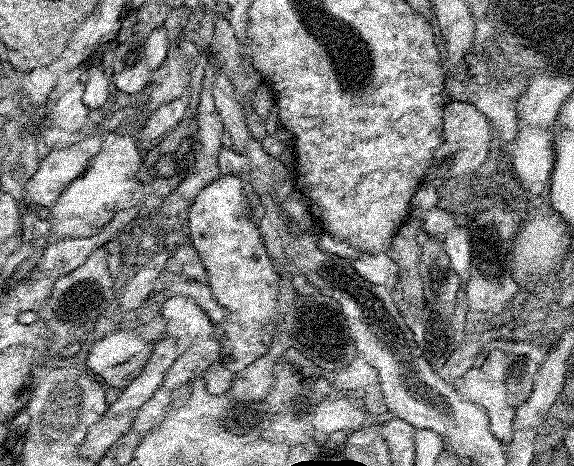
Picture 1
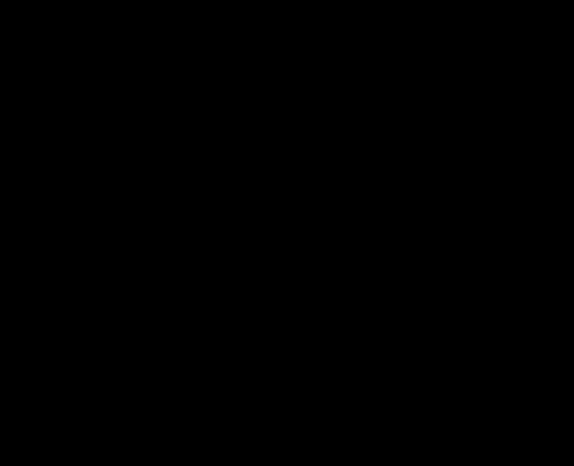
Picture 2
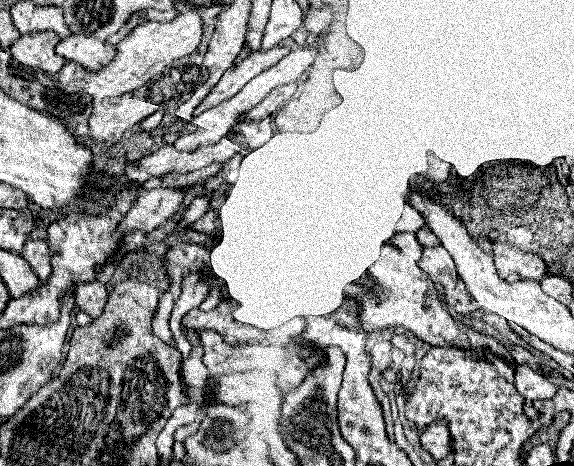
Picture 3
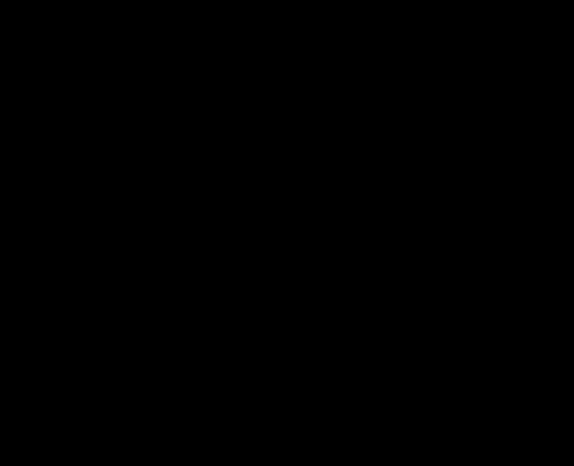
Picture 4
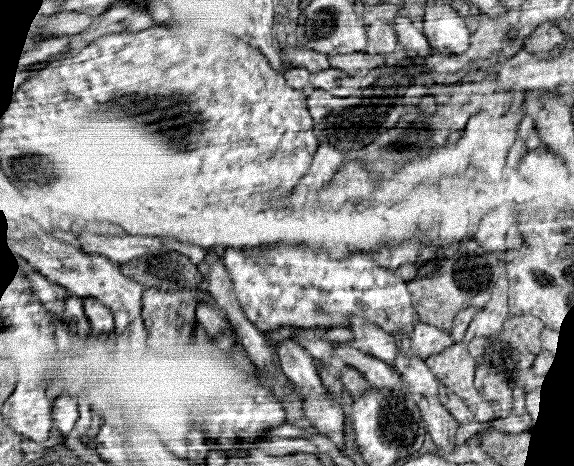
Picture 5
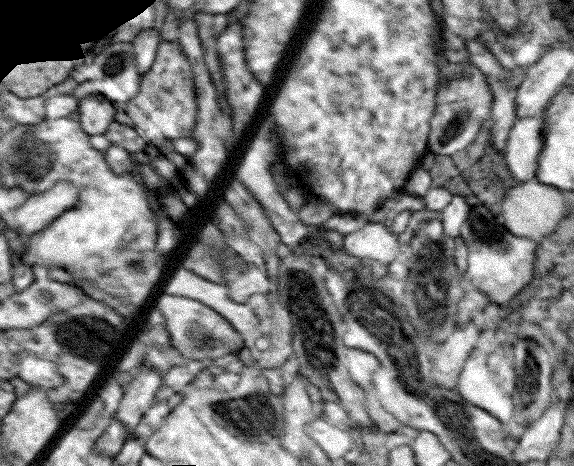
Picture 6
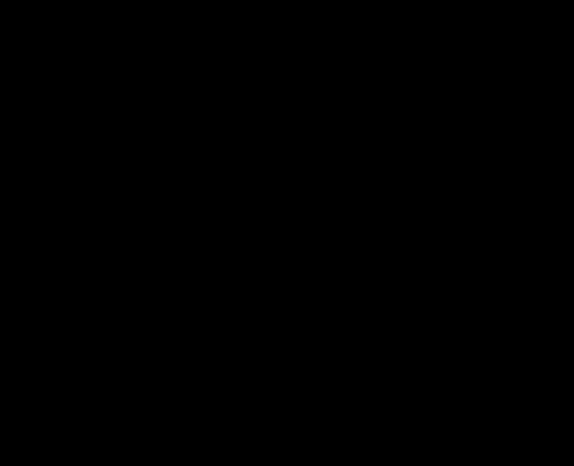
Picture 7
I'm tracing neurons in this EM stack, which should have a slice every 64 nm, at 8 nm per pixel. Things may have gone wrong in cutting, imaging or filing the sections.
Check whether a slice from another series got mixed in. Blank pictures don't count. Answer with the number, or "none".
3

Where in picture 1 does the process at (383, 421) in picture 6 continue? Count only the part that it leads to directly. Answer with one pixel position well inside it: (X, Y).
(376, 401)

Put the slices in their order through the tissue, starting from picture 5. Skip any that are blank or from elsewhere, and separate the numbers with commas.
5, 1, 6

